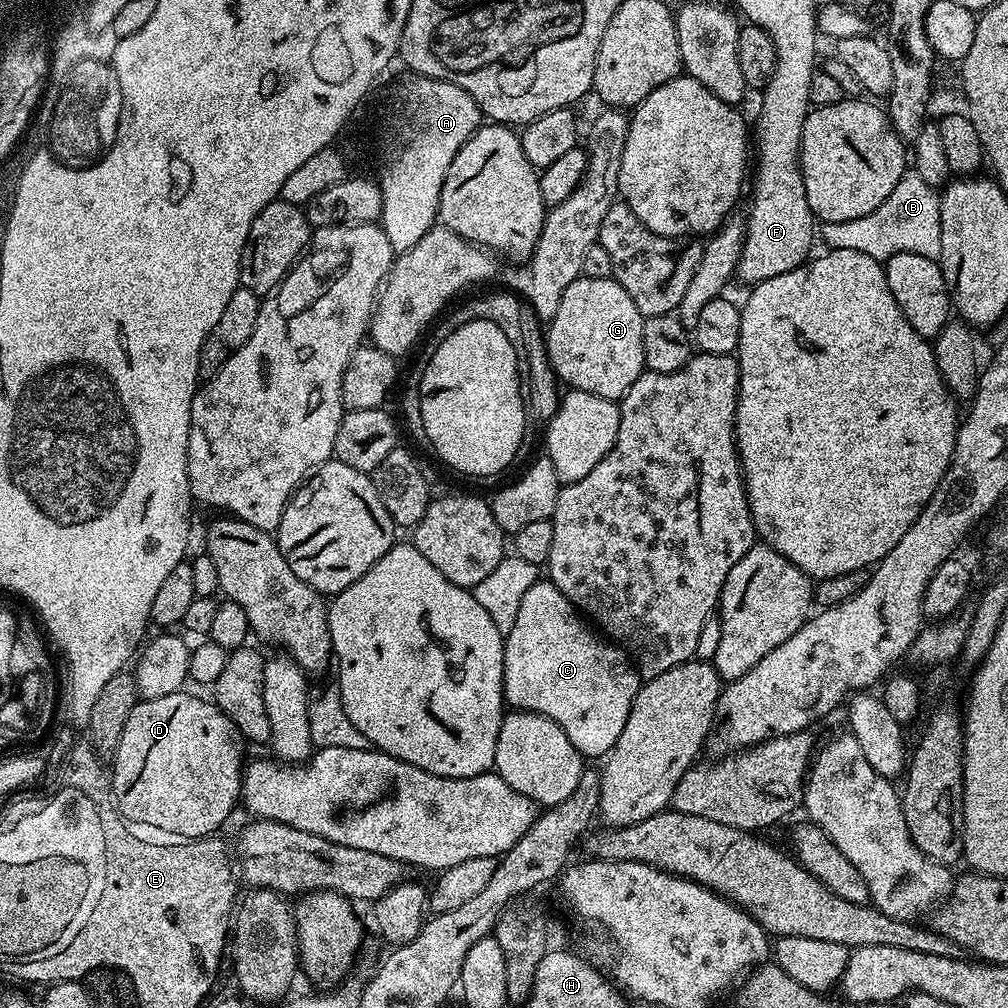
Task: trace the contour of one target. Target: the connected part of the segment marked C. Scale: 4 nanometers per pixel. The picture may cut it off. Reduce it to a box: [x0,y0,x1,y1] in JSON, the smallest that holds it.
[504,578,642,758]

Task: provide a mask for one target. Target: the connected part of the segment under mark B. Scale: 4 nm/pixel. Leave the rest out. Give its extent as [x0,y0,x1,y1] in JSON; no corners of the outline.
[818,170,940,262]

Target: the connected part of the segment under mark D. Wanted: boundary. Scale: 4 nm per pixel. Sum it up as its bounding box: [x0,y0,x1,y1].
[110,690,246,840]

